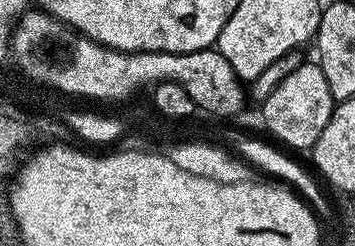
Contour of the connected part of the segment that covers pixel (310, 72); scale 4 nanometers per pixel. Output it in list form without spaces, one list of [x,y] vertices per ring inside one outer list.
[[[305,60],[295,72],[288,73],[280,81],[271,96],[260,103],[259,110],[265,117],[266,128],[282,142],[282,147],[290,146],[293,150],[309,152],[319,140],[319,136],[323,136],[323,128],[327,128],[327,120],[331,120],[334,105],[323,68],[316,61]]]

